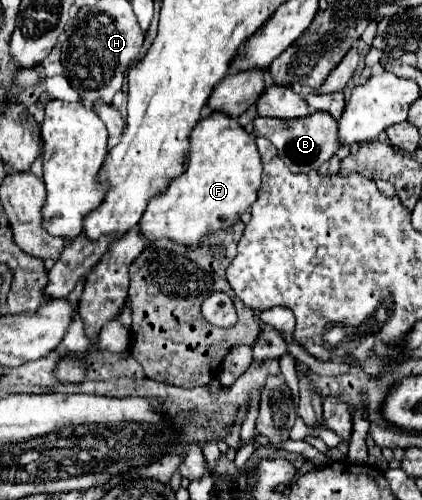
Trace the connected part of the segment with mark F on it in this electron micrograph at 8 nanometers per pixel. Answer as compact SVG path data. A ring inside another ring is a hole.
M211 112L199 120L191 134L191 154L185 174L169 182L167 192L153 196L141 218L139 232L147 240L167 236L169 240L185 246L197 244L207 232L229 228L239 222L241 214L257 200L261 186L261 156L255 144L255 136L223 112Z

